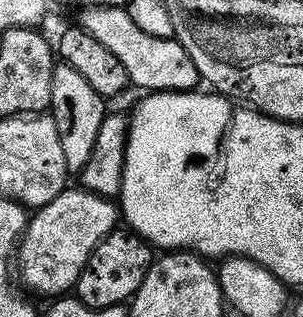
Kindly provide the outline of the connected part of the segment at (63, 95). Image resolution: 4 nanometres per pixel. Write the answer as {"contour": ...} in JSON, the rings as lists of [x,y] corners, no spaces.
{"contour":[[[58,62],[51,73],[51,101],[49,111],[55,121],[55,129],[59,132],[59,145],[63,149],[63,157],[67,161],[67,169],[71,173],[79,173],[91,157],[91,149],[95,149],[95,137],[99,137],[99,125],[103,125],[107,114],[106,100],[102,99],[95,89],[75,69],[66,63]]]}

